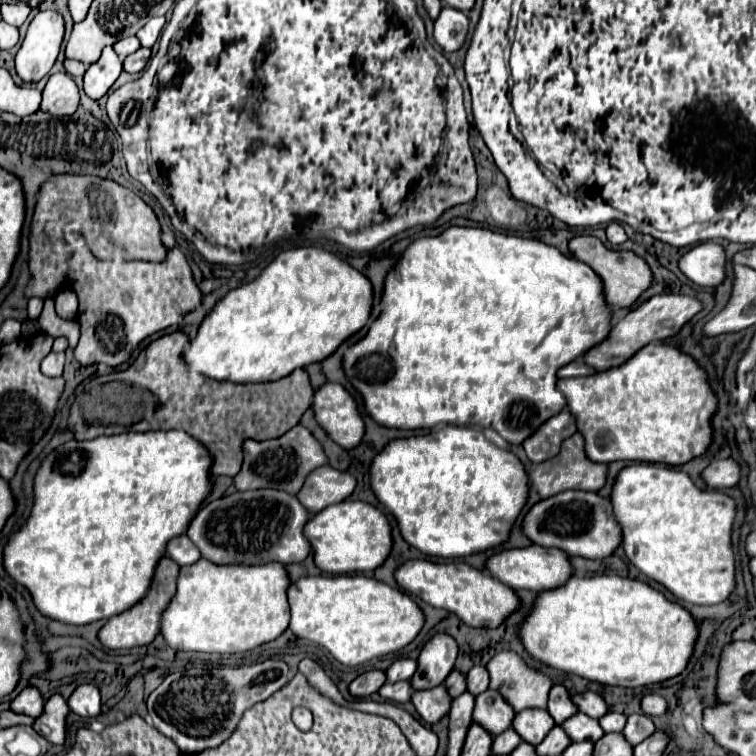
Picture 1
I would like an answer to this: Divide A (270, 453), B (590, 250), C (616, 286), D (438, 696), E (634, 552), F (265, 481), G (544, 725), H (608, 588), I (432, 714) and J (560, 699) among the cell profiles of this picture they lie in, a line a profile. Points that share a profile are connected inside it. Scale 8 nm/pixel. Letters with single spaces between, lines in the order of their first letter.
A F
B C
D I
E
G
H
J

